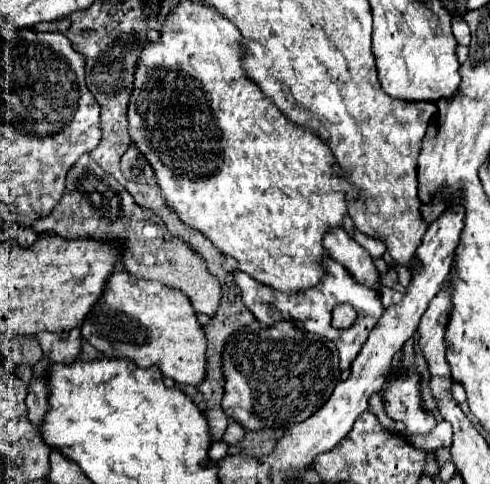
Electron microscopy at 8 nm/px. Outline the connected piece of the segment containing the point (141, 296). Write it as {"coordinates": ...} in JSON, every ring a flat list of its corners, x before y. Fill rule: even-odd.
{"coordinates":[[121,264,111,274,105,294,83,322,83,338,107,358,129,358,141,368,157,366,179,384,199,386,205,380,207,338,193,304,179,290,133,278]]}

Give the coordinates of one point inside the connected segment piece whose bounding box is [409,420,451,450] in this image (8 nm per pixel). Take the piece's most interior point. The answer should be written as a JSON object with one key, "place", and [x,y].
{"place":[440,435]}

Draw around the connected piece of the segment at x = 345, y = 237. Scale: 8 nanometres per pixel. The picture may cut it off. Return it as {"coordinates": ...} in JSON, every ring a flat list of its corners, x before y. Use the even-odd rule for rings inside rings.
{"coordinates":[[343,228,327,232,323,238,323,246,329,258,341,262,341,266,345,266,353,274,353,278,361,280,361,284,375,288,381,284,381,274,375,268,369,252,359,246]]}

